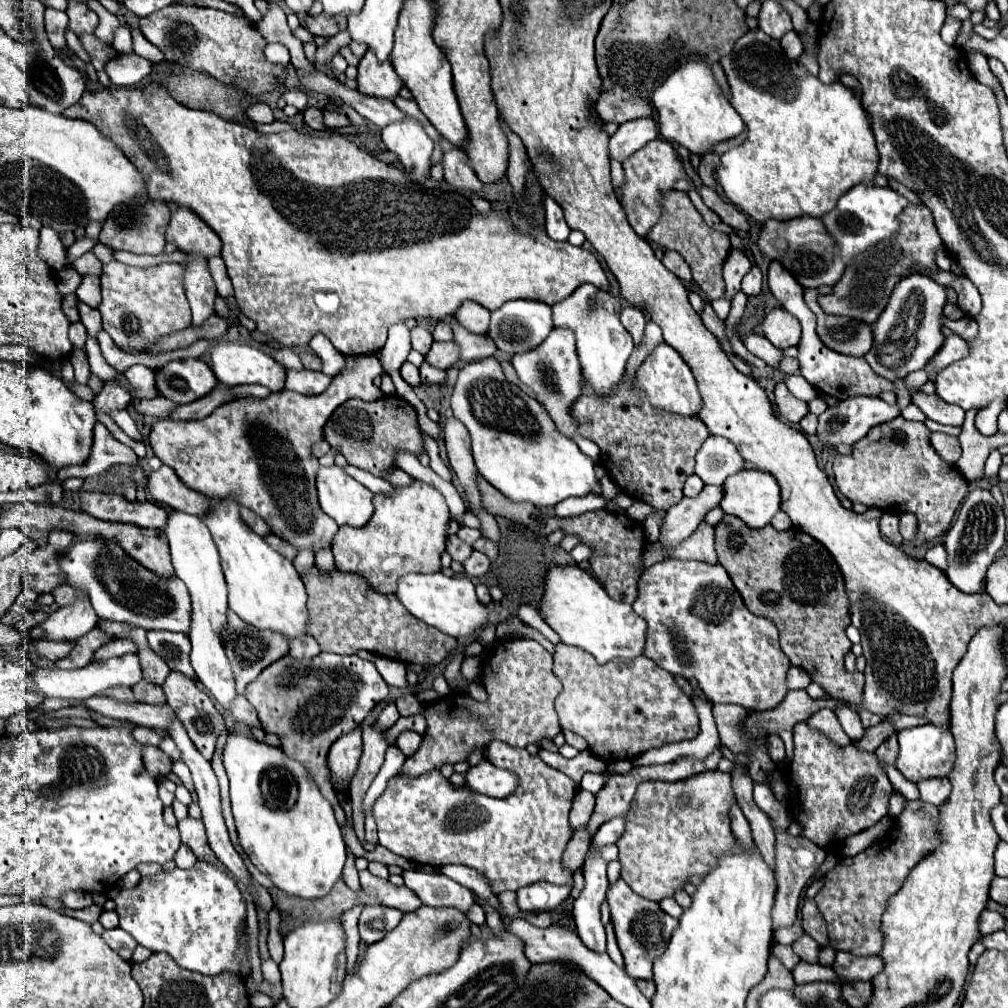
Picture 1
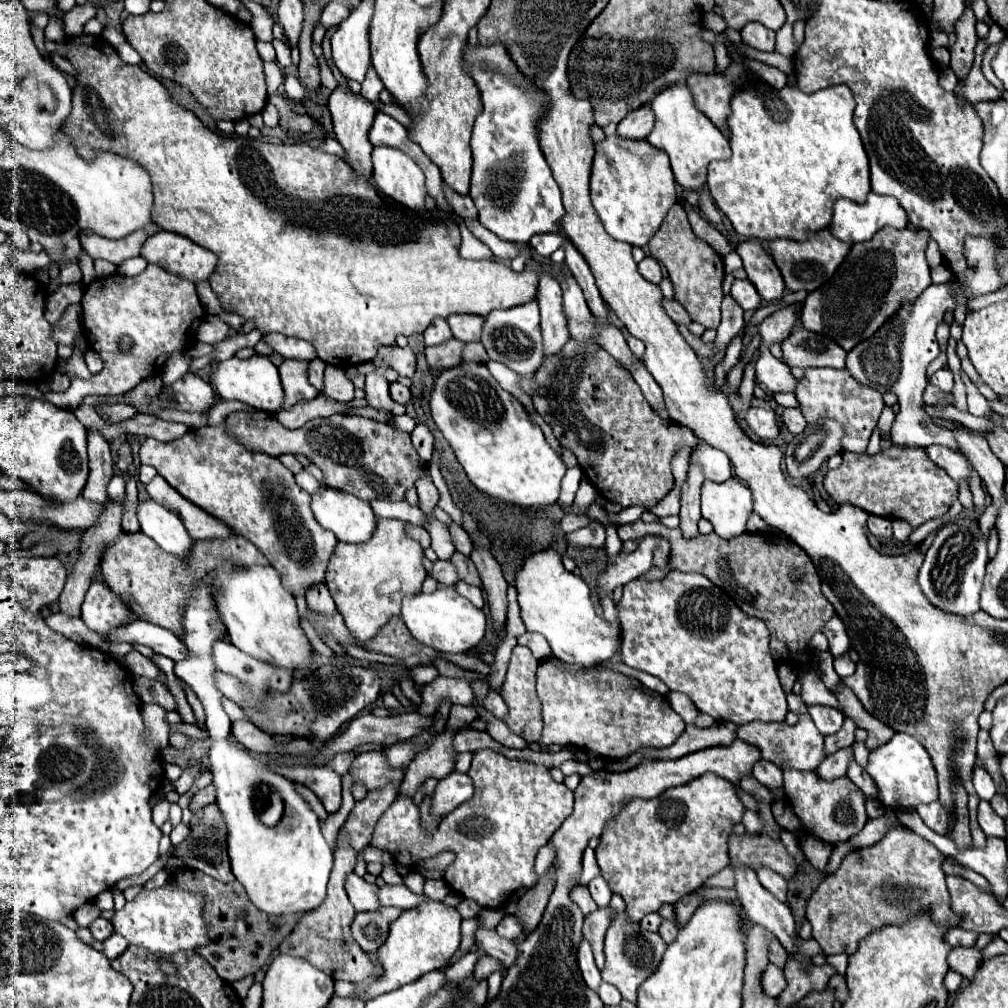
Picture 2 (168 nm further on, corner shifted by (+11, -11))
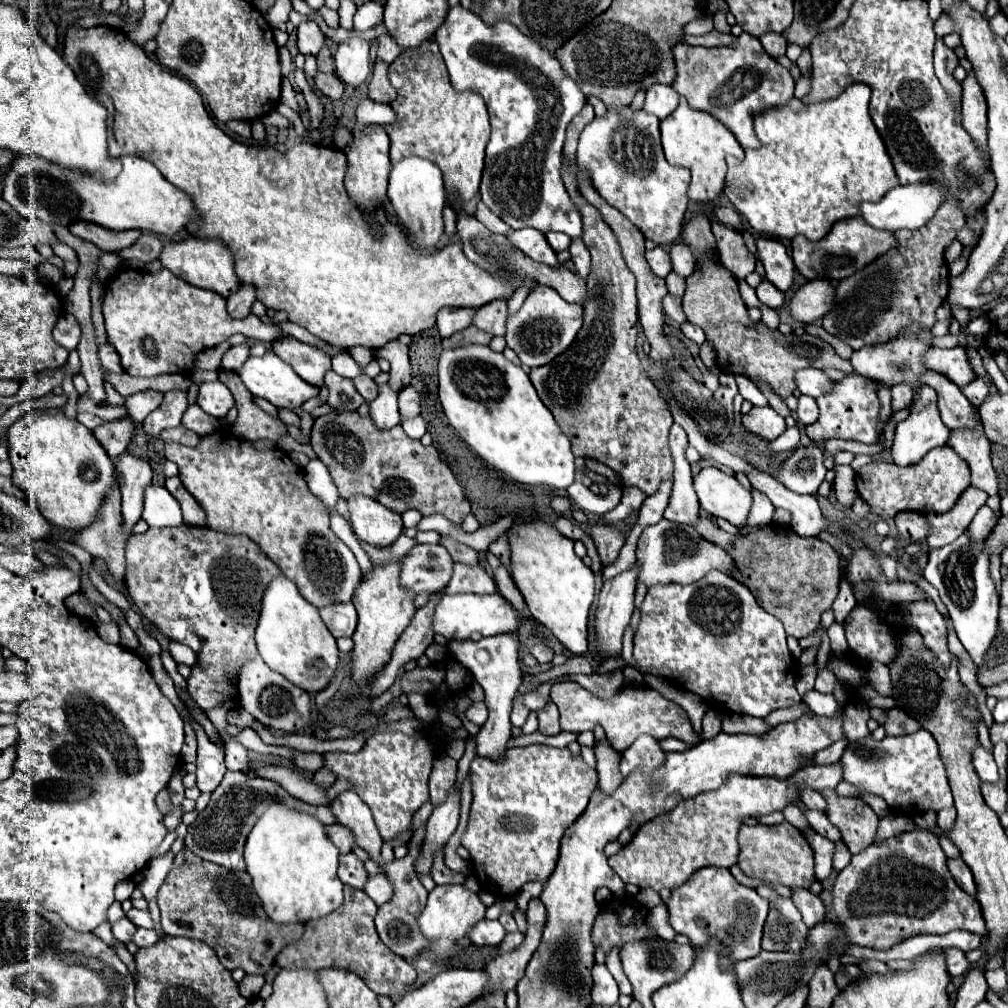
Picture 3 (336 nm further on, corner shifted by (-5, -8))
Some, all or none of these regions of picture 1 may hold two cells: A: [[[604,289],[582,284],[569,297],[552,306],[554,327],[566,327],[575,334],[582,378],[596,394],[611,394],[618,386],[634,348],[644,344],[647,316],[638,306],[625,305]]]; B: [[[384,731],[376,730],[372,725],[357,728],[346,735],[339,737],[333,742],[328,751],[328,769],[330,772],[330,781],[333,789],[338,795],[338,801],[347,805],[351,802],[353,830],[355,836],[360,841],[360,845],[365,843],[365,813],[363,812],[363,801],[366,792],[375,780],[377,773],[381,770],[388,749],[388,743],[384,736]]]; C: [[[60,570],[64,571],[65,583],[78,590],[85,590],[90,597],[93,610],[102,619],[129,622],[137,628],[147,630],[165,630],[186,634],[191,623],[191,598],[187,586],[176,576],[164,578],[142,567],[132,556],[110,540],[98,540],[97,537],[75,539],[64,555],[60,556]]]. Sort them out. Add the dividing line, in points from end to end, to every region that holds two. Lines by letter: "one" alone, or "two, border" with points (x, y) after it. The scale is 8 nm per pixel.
A: two, border (622, 307), (618, 313), (618, 319), (628, 332), (634, 347)
B: two, border (361, 729), (361, 754), (356, 771), (352, 775), (347, 789), (347, 795), (350, 800)
C: one

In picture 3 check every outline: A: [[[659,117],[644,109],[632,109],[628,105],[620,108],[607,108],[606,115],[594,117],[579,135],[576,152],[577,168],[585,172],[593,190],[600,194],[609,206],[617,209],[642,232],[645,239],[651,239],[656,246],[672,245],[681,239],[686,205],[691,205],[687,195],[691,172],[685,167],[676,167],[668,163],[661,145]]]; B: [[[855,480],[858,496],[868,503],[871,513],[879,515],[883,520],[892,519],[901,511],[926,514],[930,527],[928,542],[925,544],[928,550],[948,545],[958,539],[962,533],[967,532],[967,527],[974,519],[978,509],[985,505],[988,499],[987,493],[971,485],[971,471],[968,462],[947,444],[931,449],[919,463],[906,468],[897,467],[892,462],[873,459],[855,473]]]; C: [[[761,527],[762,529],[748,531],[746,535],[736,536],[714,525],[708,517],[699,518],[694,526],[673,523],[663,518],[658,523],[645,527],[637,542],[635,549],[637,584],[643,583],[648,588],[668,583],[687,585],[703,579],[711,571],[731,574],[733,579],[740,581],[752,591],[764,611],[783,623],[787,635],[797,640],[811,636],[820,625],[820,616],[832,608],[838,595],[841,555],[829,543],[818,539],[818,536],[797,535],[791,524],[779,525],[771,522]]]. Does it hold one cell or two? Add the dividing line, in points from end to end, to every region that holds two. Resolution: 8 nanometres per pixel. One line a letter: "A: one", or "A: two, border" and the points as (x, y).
A: one
B: two, border (970, 483), (948, 510), (943, 512), (931, 511), (926, 514)
C: two, border (694, 526), (707, 540), (715, 542), (731, 557), (735, 563), (735, 569), (730, 573)

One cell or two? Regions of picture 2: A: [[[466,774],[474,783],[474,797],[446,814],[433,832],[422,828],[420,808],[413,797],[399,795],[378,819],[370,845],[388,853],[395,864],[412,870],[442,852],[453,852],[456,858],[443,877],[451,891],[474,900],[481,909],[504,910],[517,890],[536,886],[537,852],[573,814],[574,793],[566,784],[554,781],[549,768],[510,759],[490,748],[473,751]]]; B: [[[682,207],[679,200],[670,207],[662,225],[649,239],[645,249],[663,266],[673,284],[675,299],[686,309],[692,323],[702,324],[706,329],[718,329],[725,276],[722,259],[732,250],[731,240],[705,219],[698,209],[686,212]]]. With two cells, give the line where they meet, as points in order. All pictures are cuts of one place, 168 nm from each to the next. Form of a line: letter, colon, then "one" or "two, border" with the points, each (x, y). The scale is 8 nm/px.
A: one
B: two, border (687, 212), (687, 222), (691, 229), (722, 257)

